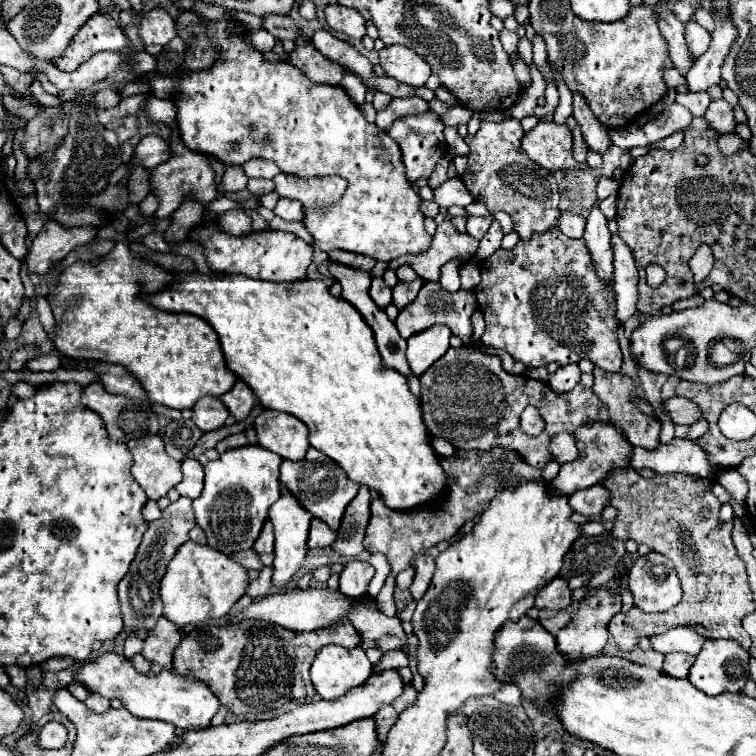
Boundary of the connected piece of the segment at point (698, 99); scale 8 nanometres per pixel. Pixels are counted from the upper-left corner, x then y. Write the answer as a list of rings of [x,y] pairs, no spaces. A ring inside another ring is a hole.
[[[686,92],[686,94],[678,94],[676,102],[686,106],[694,116],[704,116],[704,112],[710,104],[710,94],[708,92],[698,92],[698,94]]]

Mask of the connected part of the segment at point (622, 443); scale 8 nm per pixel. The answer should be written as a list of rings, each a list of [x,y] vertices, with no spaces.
[[[612,422],[608,424],[592,424],[592,426],[580,426],[580,430],[576,430],[576,438],[578,438],[578,448],[580,448],[580,458],[568,464],[562,464],[560,474],[556,476],[556,480],[548,486],[550,494],[560,494],[560,496],[570,496],[576,490],[582,490],[590,486],[594,486],[596,482],[604,480],[606,474],[610,472],[612,466],[628,466],[630,456],[632,456],[632,446],[626,442],[626,438],[614,428]]]

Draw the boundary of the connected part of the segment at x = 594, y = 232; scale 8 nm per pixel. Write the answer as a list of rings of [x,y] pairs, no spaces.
[[[596,200],[596,204],[592,206],[592,212],[588,216],[586,222],[586,232],[584,232],[584,240],[586,246],[594,258],[596,264],[596,272],[602,280],[612,280],[612,246],[610,246],[610,230],[608,230],[608,218],[602,214],[600,210],[600,200]]]

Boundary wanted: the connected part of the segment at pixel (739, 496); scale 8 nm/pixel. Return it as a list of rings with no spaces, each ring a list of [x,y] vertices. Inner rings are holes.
[[[734,468],[722,472],[718,476],[717,481],[736,501],[745,501],[748,493],[748,485],[745,479]]]

